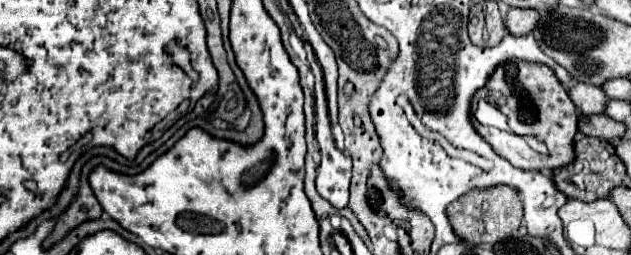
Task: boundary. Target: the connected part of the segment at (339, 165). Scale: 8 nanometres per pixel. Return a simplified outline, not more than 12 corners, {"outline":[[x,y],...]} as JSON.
{"outline":[[307,47],[315,75],[317,191],[335,209],[347,207],[351,159],[329,129],[323,71]]}

